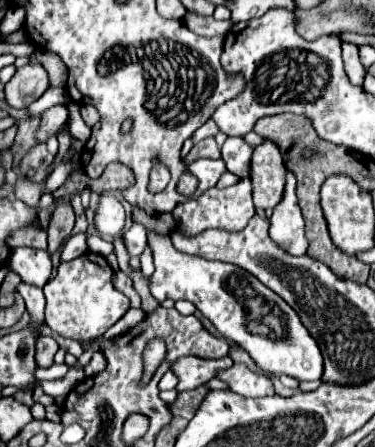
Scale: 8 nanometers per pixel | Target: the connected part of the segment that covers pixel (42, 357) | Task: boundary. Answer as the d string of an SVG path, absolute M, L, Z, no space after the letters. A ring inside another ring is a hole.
M39 336L39 340L37 340L37 358L35 358L37 366L49 368L53 364L53 356L55 356L57 350L59 350L59 346L57 346L57 342L53 338Z

